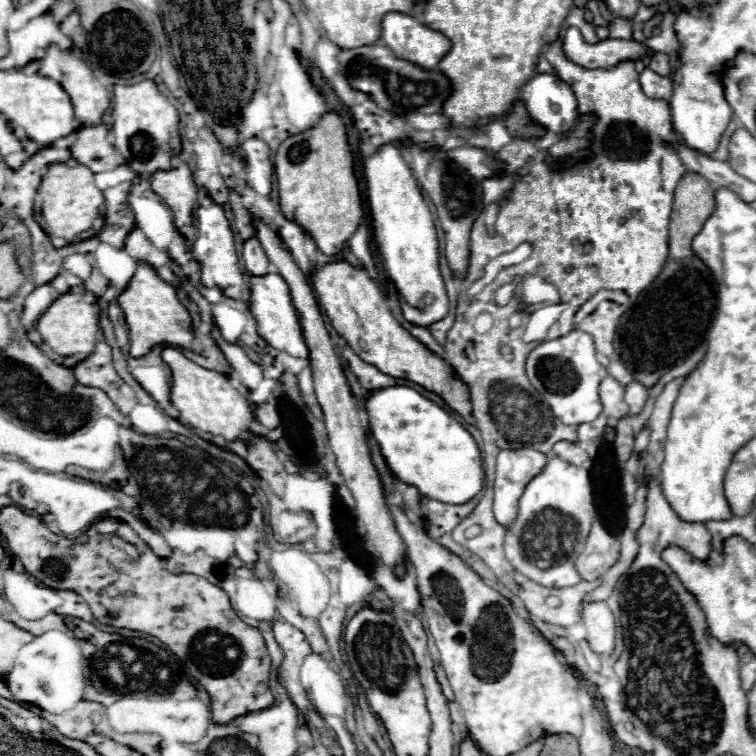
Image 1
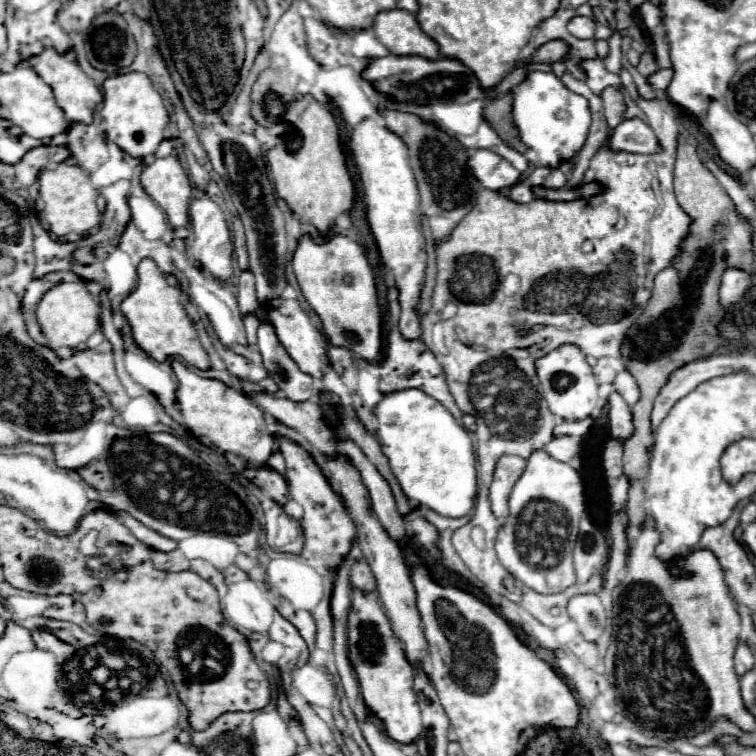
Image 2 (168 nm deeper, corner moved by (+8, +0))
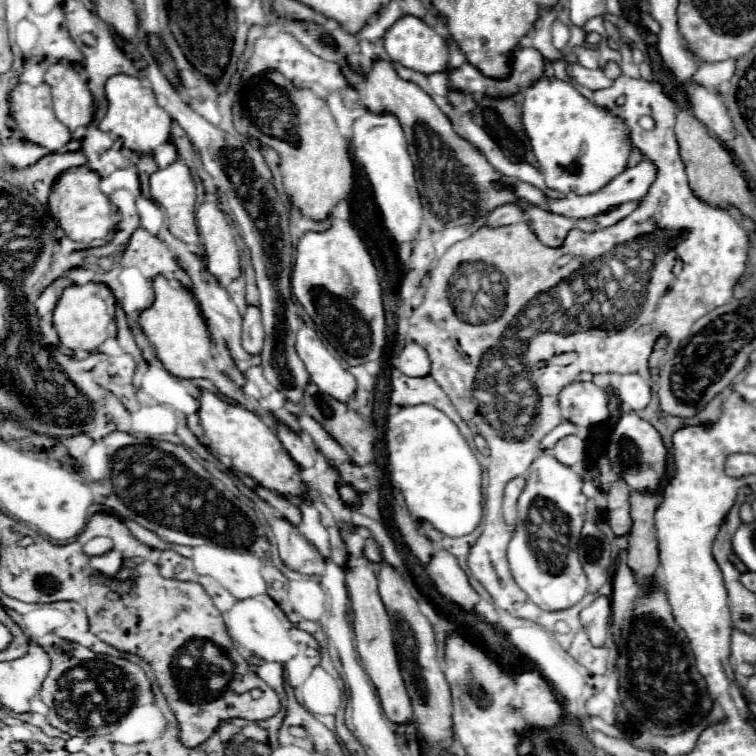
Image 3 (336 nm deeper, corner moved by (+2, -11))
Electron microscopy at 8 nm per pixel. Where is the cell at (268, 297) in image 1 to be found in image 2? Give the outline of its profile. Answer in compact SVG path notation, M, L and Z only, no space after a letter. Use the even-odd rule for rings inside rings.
M284 297L270 299L268 303L260 303L258 309L254 311L254 315L258 317L258 321L268 323L268 325L274 327L274 333L276 333L280 345L288 351L288 355L296 361L296 365L304 373L308 373L312 377L322 377L322 363L328 361L328 357L326 357L326 341L324 341L322 333L310 321L310 317L302 311L298 301L290 301L290 299L284 299Z

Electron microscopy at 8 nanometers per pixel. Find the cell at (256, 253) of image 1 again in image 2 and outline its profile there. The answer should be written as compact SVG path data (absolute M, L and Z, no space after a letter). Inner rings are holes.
M250 269L242 271L238 277L238 303L240 303L242 313L252 313L258 307L255 278Z

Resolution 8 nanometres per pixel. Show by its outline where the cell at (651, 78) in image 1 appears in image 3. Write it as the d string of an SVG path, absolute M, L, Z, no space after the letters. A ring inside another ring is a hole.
M726 60L726 62L712 62L702 66L696 74L694 74L694 82L698 84L706 84L706 88L716 88L724 82L730 80L730 76L734 76L734 68L736 62L734 60Z

